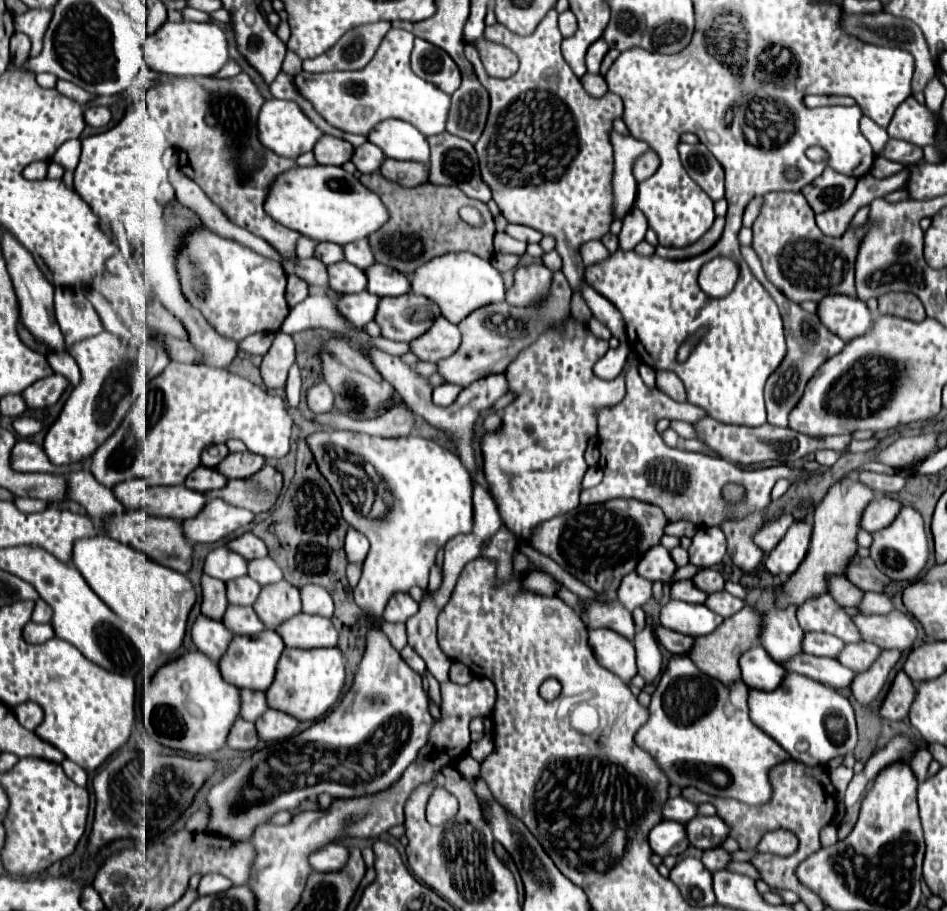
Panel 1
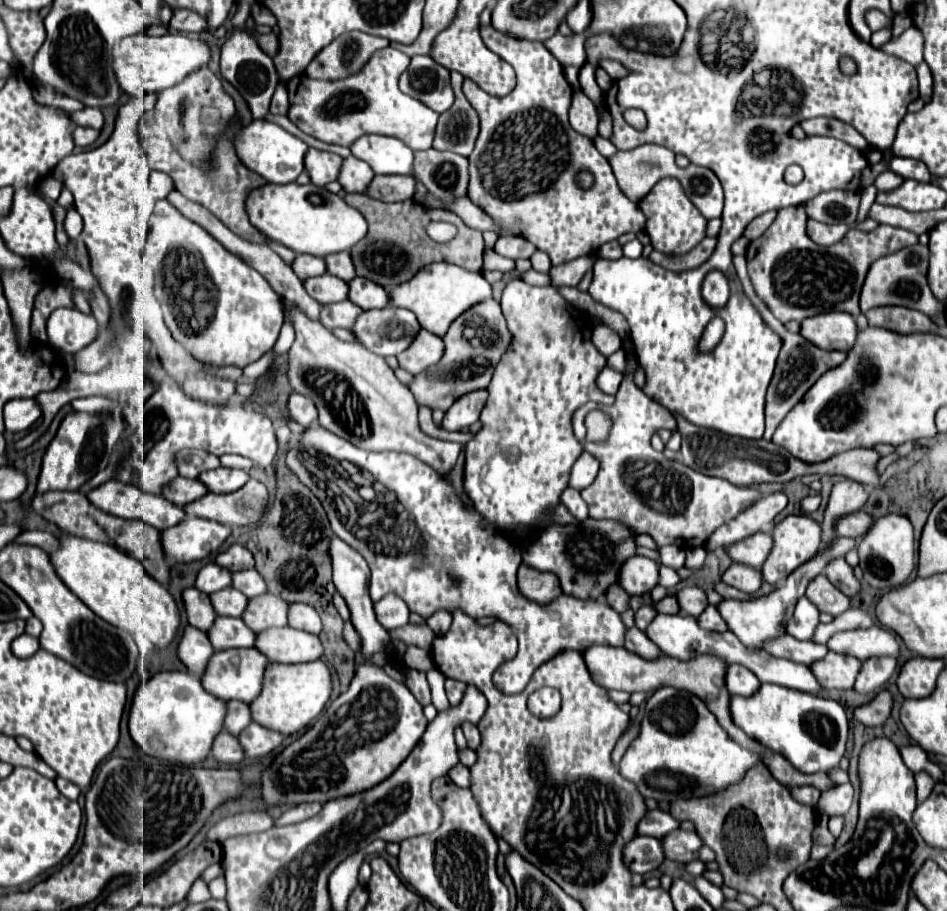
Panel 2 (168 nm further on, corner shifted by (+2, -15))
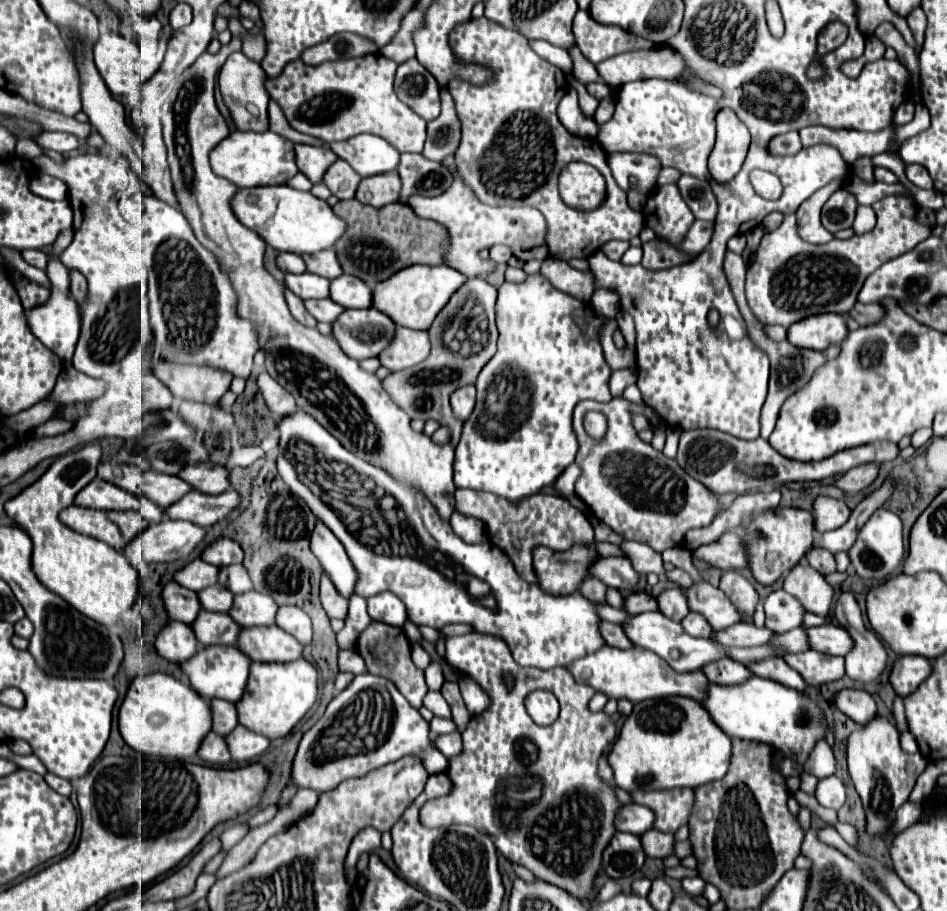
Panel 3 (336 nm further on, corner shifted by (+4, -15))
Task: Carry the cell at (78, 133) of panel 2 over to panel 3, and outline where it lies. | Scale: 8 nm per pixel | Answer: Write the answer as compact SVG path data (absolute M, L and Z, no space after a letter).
M44 131L36 143L44 149L50 149L50 151L56 151L56 153L70 153L74 149L80 147L80 139L72 133L50 133L50 131Z

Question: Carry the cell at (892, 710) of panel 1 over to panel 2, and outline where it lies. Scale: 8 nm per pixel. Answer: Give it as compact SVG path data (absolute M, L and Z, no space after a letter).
M880 691L870 703L854 709L854 719L858 719L866 727L882 725L892 711L892 695L888 691Z

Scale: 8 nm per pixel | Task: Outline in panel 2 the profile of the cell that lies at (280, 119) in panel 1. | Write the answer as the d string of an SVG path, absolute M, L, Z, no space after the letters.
M252 121L250 125L242 127L240 133L234 137L234 151L244 167L256 171L268 183L292 183L304 171L304 155L308 145L298 137L290 135L276 123L270 121Z

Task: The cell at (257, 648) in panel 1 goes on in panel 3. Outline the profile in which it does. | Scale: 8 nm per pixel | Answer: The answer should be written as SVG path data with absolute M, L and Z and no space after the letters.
M206 647L198 651L196 657L188 659L188 663L182 663L182 671L188 675L192 689L196 689L198 695L204 695L204 699L218 697L236 703L246 691L250 663L248 655L244 655L238 647Z

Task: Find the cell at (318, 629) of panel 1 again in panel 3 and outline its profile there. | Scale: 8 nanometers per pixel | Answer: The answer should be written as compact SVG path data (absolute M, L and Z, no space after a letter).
M278 625L270 627L248 627L240 631L238 649L244 651L252 661L296 661L302 657L302 643L288 635Z

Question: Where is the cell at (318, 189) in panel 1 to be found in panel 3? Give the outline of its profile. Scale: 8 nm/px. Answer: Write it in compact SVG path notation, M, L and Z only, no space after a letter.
M290 185L238 189L232 199L232 211L236 211L242 225L256 231L276 251L300 255L318 253L322 249L332 249L346 231L346 221L338 217L326 201L314 197L312 193L296 191Z

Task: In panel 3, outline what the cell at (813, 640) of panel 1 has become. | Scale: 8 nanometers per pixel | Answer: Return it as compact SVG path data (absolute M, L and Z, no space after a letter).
M738 623L726 631L714 633L714 637L726 647L764 647L772 645L774 635L776 633L768 631L768 627L760 629L754 623Z

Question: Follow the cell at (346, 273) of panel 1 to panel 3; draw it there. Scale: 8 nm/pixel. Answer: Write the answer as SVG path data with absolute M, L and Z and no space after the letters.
M286 273L284 277L286 287L290 287L296 295L300 295L304 301L306 299L326 299L330 297L330 281L314 275L314 273Z

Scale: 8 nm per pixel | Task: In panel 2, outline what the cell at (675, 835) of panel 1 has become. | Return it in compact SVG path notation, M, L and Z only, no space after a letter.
M636 835L634 839L630 839L630 843L624 845L622 859L626 863L626 869L632 873L644 875L648 871L658 869L660 863L664 861L660 839Z

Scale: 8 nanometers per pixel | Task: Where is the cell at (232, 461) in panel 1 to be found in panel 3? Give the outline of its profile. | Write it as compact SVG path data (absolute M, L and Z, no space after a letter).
M198 463L198 465L188 465L178 473L180 479L190 483L194 489L200 489L202 493L218 495L230 489L230 473L222 465L212 465L208 463Z

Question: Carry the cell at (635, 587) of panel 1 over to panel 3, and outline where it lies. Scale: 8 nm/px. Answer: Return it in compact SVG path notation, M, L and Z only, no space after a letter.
M588 577L584 583L582 583L582 587L580 587L580 593L586 597L586 599L590 599L590 601L594 601L594 603L606 603L606 585L604 583L600 583L600 579L596 579L596 577Z

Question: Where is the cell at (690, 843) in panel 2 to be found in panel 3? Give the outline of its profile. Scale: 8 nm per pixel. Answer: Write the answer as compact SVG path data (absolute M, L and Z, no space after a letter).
M656 829L646 831L642 837L642 845L648 857L668 857L674 853L674 835L672 833L660 833Z

